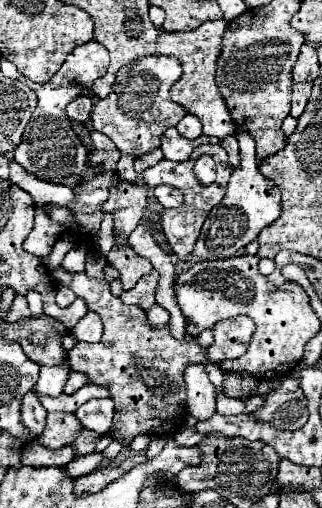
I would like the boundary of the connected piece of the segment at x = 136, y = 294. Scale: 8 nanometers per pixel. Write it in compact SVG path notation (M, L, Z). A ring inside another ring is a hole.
M151 270L149 274L145 274L135 288L125 292L125 302L127 304L137 304L139 308L147 310L155 304L155 290L159 284L159 272Z

